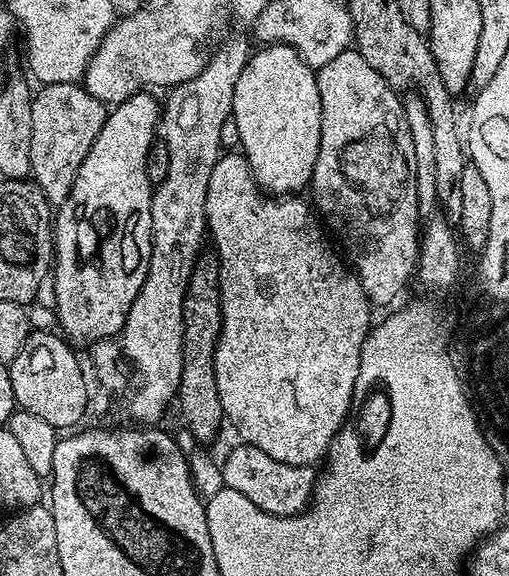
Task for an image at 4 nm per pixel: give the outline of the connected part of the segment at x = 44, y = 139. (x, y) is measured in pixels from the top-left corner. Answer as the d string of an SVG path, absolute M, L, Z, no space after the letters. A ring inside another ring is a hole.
M46 83L32 96L30 165L31 178L58 209L74 189L74 177L90 153L90 145L102 133L109 108L80 83Z

